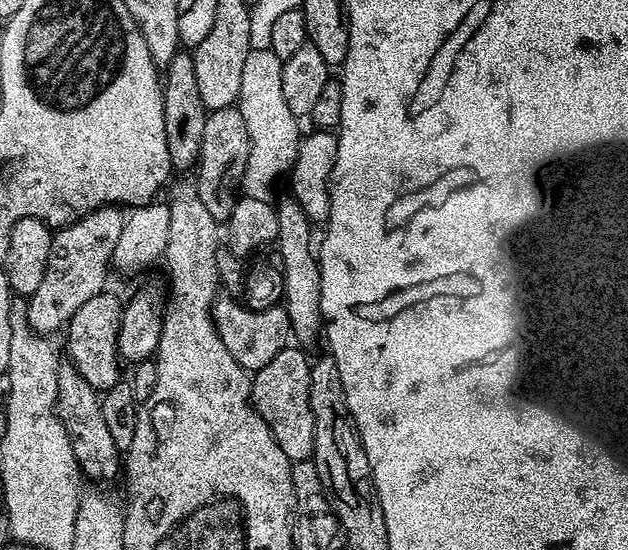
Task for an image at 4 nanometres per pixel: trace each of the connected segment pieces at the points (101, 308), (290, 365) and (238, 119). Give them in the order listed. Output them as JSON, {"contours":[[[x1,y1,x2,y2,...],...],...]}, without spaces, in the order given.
{"contours":[[[105,290,90,298,90,302,78,306,74,318,70,318,66,325,67,359,78,370,78,374,82,374,82,378,86,378,86,382,90,382,90,386,94,386,101,394,113,388,121,379,122,361,116,350,121,311,122,300,119,300,111,290]],[[289,346,283,348,271,362,266,362,262,370,252,376,252,404,256,413,270,426,270,434,274,434,274,442,282,446,282,454,290,461,310,460,314,450,314,414,310,410,310,356,300,348]],[[239,107,211,110,206,118,206,130,202,130,202,150,198,161,200,173,194,176,198,186,198,194,214,214,217,222,227,222,234,210,238,199,236,187,240,179,245,179,248,171,248,159,250,158,250,134,248,133,248,121]]]}

